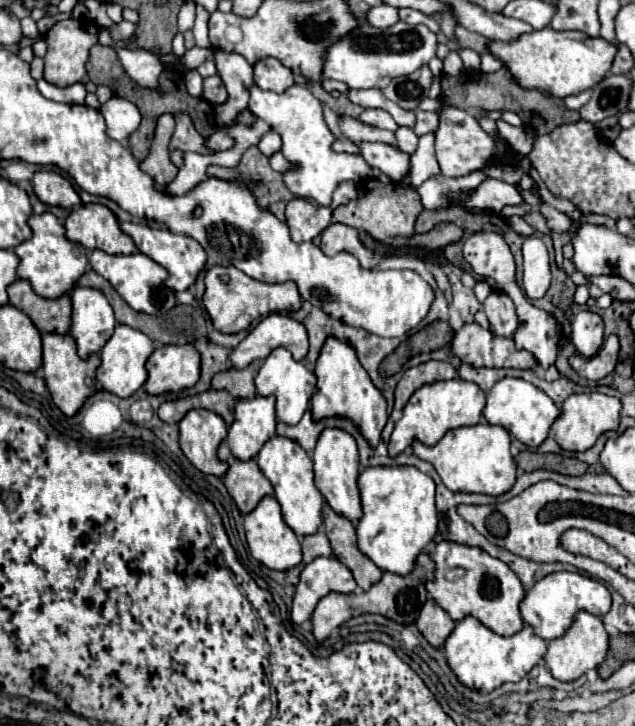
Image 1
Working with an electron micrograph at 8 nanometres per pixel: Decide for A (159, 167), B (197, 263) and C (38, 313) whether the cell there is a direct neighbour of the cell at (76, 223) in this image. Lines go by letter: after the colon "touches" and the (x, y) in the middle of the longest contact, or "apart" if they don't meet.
A: apart
B: touches (129, 236)
C: apart

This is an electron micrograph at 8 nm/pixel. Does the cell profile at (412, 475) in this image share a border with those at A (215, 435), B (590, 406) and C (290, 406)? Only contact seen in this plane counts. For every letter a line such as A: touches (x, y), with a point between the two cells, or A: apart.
A: apart
B: apart
C: apart

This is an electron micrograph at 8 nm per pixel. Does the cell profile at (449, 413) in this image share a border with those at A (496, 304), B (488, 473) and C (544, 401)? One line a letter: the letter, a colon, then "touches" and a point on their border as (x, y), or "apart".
A: apart
B: touches (443, 435)
C: touches (484, 406)

